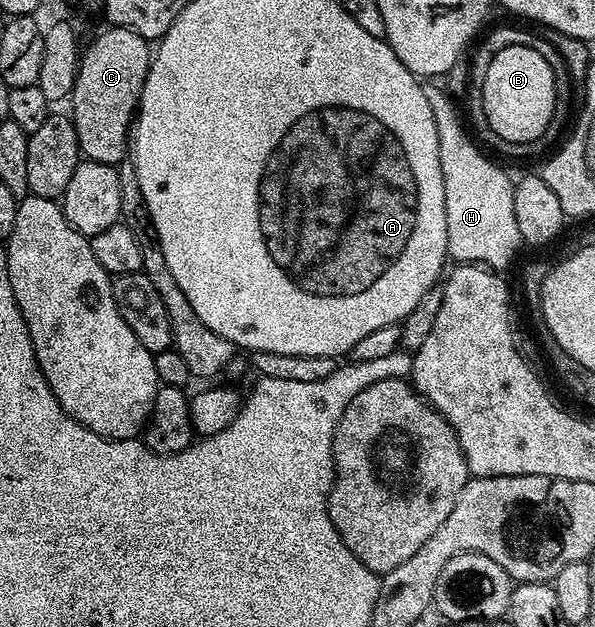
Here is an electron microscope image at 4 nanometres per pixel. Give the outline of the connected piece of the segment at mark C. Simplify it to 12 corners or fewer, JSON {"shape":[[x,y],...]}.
{"shape":[[104,28],[71,96],[80,154],[120,164],[150,40]]}

